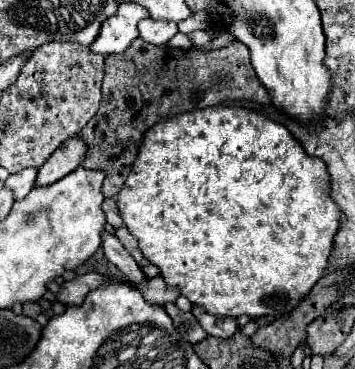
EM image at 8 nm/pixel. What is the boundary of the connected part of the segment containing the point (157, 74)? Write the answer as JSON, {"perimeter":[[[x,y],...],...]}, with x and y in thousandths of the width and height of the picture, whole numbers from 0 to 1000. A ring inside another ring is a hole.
{"perimeter":[[[386,100],[346,144],[296,154],[285,290],[223,360],[245,388],[245,420],[228,447],[239,447],[239,458],[285,458],[296,469],[290,528],[330,534],[369,469],[408,355],[442,328],[499,306],[685,268],[735,285],[758,279],[758,252],[730,225],[707,182],[701,133],[679,111],[656,111],[634,133],[566,138],[555,127],[437,127]]]}

